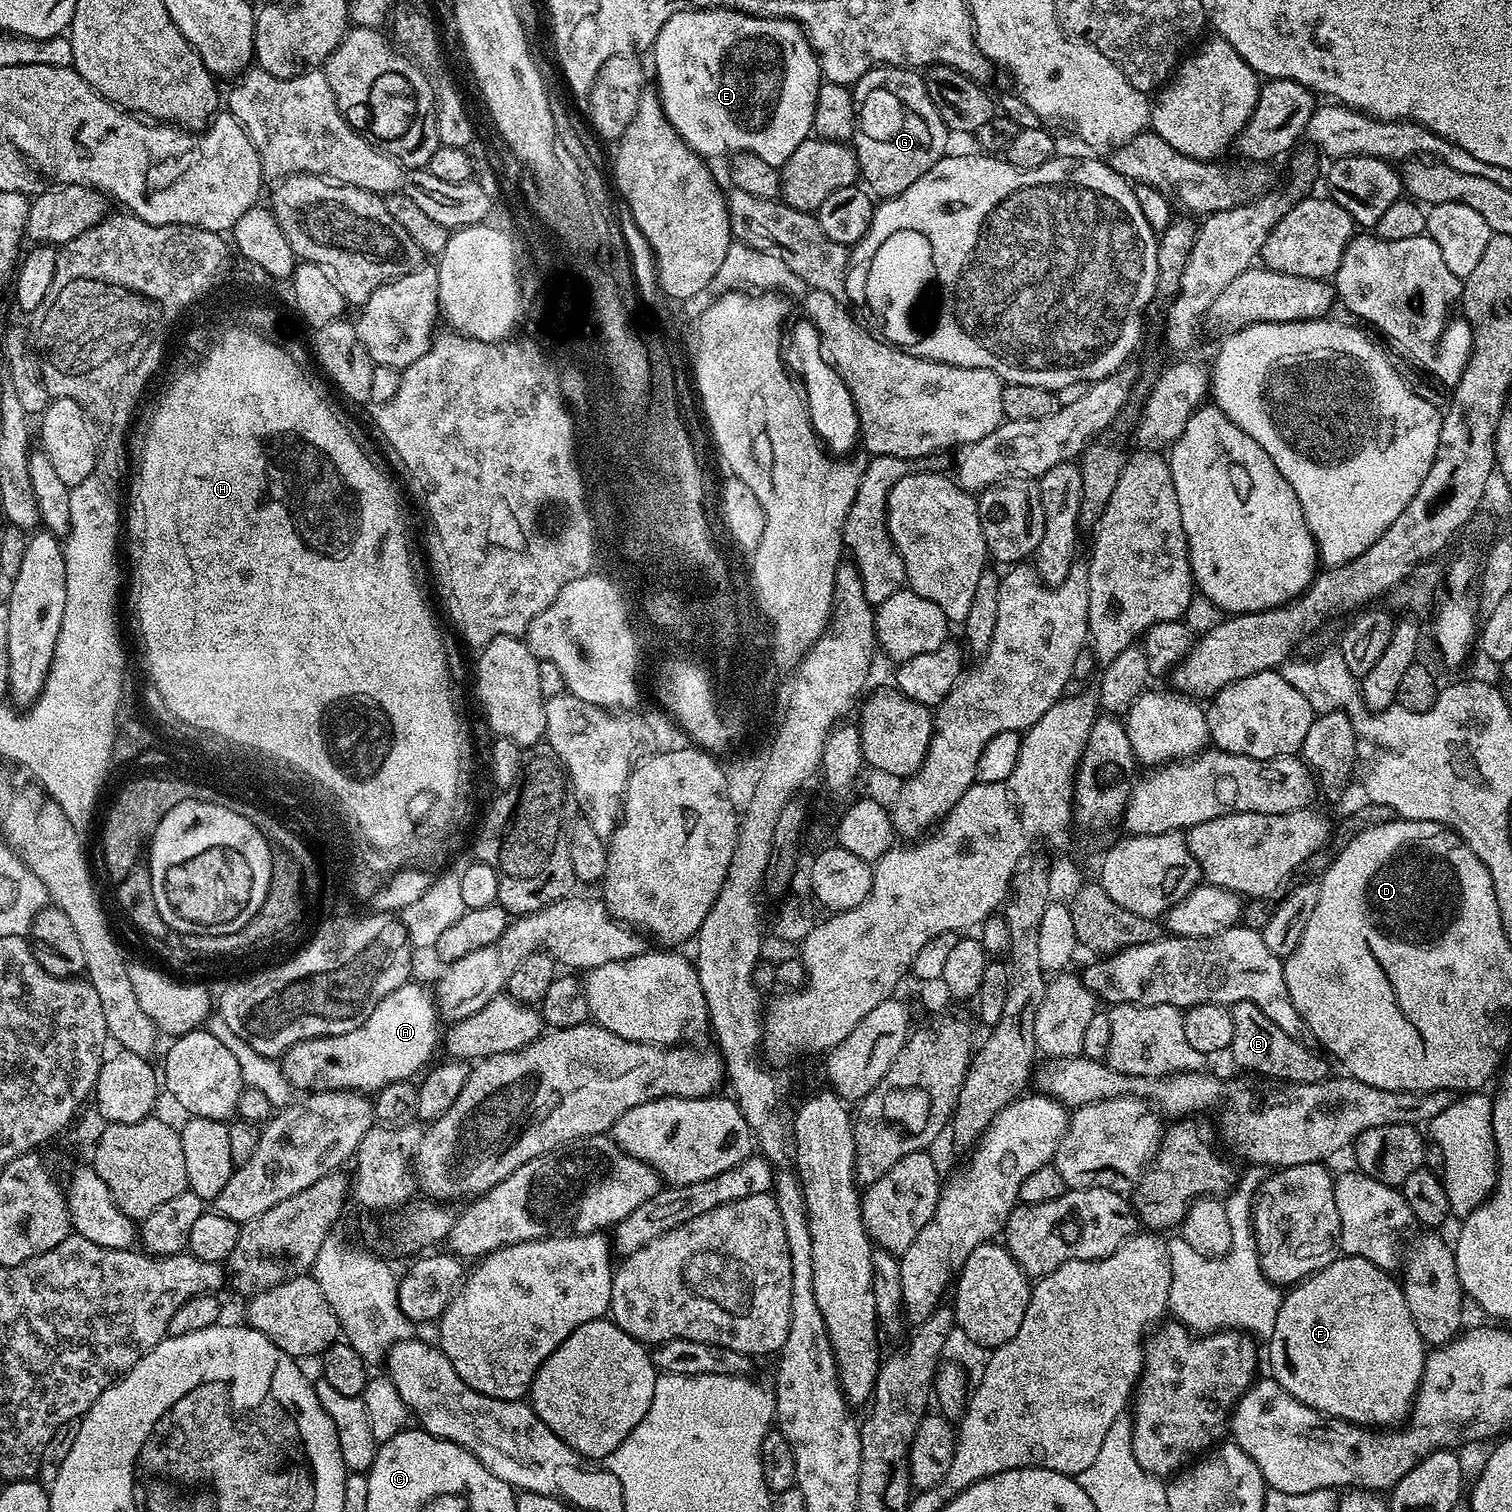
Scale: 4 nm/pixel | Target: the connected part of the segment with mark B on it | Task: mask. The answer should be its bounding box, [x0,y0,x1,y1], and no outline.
[1230,1002,1329,1084]

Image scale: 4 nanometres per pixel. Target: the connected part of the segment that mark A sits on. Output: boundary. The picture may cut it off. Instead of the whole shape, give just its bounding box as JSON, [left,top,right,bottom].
[282,982,438,1094]

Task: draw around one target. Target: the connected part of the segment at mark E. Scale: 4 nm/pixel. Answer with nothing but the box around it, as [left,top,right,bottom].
[650,8,822,166]

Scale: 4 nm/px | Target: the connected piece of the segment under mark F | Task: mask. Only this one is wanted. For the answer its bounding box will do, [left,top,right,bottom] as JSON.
[1267,1255,1426,1430]

